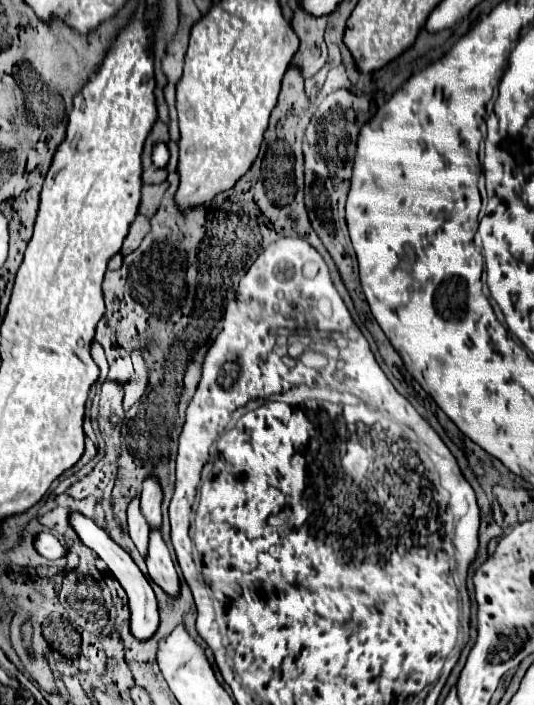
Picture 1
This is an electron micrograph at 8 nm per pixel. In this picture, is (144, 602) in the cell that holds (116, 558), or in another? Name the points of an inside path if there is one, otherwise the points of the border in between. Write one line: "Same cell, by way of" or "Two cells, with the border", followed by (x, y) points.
Same cell, by way of (132, 581)

